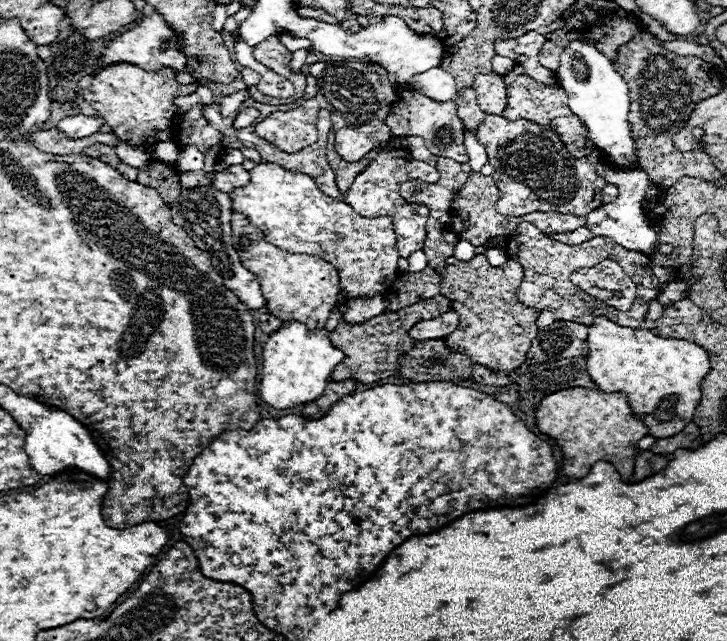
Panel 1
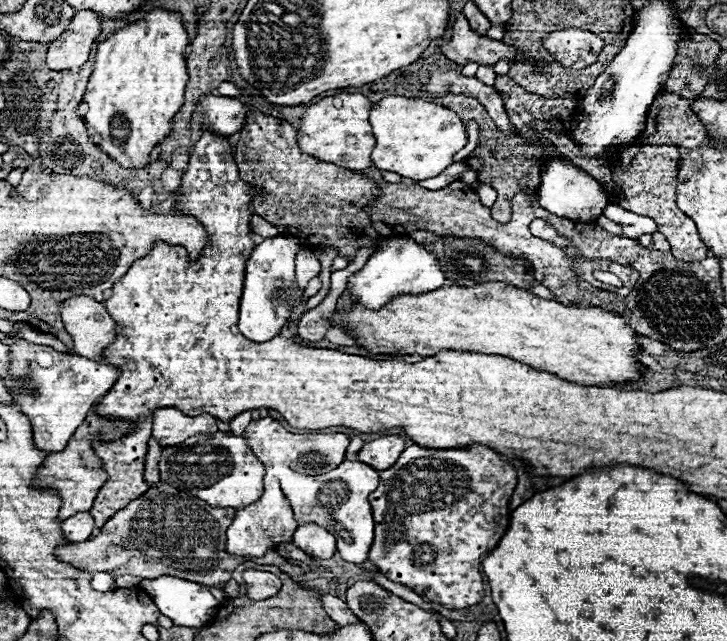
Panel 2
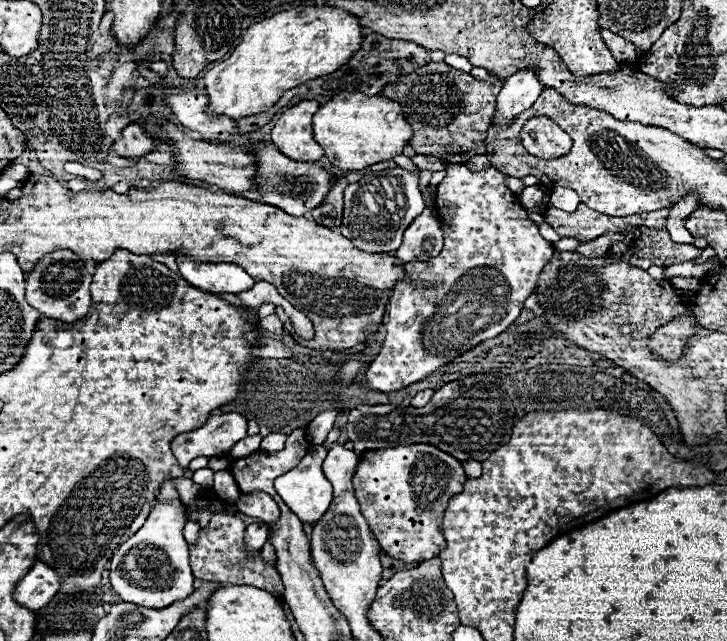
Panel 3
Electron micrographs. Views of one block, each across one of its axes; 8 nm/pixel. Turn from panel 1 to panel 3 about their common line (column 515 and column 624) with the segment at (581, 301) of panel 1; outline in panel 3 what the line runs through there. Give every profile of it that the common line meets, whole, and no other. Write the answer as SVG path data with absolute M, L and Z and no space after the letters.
M630 230L624 232L622 242L616 242L610 248L608 260L632 262L632 266L646 270L652 264L664 268L670 264L688 262L700 254L702 250L696 250L696 246L672 242L666 230Z

